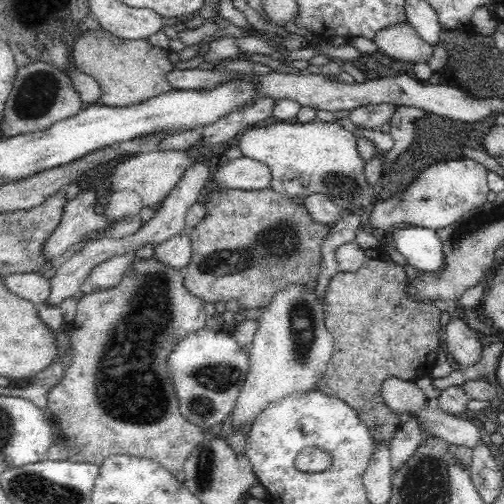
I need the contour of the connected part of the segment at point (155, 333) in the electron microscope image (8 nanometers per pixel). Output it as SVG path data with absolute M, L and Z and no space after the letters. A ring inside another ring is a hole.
M156 257L150 258L150 260L136 258L130 264L130 268L126 268L126 272L122 274L122 280L118 284L106 290L96 290L86 293L78 301L77 313L72 324L74 330L69 340L72 358L68 368L63 372L62 380L48 392L46 408L48 414L52 414L57 418L58 426L60 426L62 432L60 440L64 440L66 450L70 448L68 450L68 458L70 458L70 461L75 463L90 463L99 467L102 466L103 460L106 460L108 456L133 454L134 456L148 458L162 464L174 478L182 483L185 482L185 472L183 471L182 464L188 458L190 452L194 450L195 446L198 446L200 441L203 440L205 431L181 415L179 404L176 402L176 394L174 394L176 388L173 387L172 376L169 376L170 372L166 372L166 368L169 368L169 365L166 364L166 358L168 358L168 354L171 355L174 352L173 348L186 335L200 330L205 326L206 313L204 303L186 290L185 284L183 283L183 272L183 270L176 268L168 268L160 260L157 260Z

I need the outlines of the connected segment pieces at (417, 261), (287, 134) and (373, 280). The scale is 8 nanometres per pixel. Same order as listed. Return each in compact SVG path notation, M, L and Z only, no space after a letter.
M395 227L391 230L394 246L410 266L434 274L445 267L442 243L431 228Z
M296 121L271 123L265 127L252 127L235 139L235 146L242 151L242 157L262 162L270 169L271 179L269 188L284 196L310 196L318 193L334 199L334 203L342 210L370 210L374 204L376 190L365 182L363 168L365 162L357 150L357 138L338 123L298 123Z
M379 247L365 251L365 262L356 272L335 274L322 301L325 325L333 336L334 344L333 355L326 372L318 380L316 389L328 396L344 400L369 428L372 439L389 446L399 429L400 415L386 406L380 395L380 386L390 377L414 382L417 378L430 374L437 362L441 311L434 304L419 300L409 292L409 281L404 267L394 262Z

